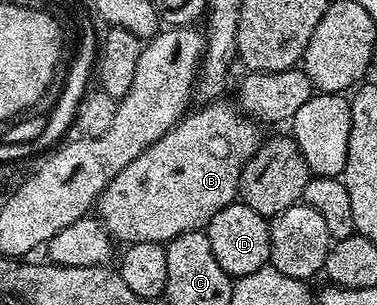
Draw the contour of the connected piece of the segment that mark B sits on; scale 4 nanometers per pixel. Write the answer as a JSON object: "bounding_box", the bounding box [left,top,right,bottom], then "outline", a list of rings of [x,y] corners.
{"bounding_box":[96,101,262,244],"outline":[[[214,101],[190,110],[159,141],[155,141],[127,169],[123,169],[110,181],[107,189],[97,198],[96,218],[107,228],[118,244],[159,243],[179,237],[188,231],[199,231],[228,203],[238,198],[237,190],[245,163],[261,148],[262,128],[250,119],[236,102]]]}

